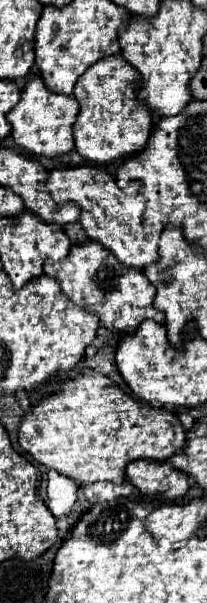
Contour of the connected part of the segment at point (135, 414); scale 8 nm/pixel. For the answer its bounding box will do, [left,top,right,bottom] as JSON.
[19,372,185,484]

